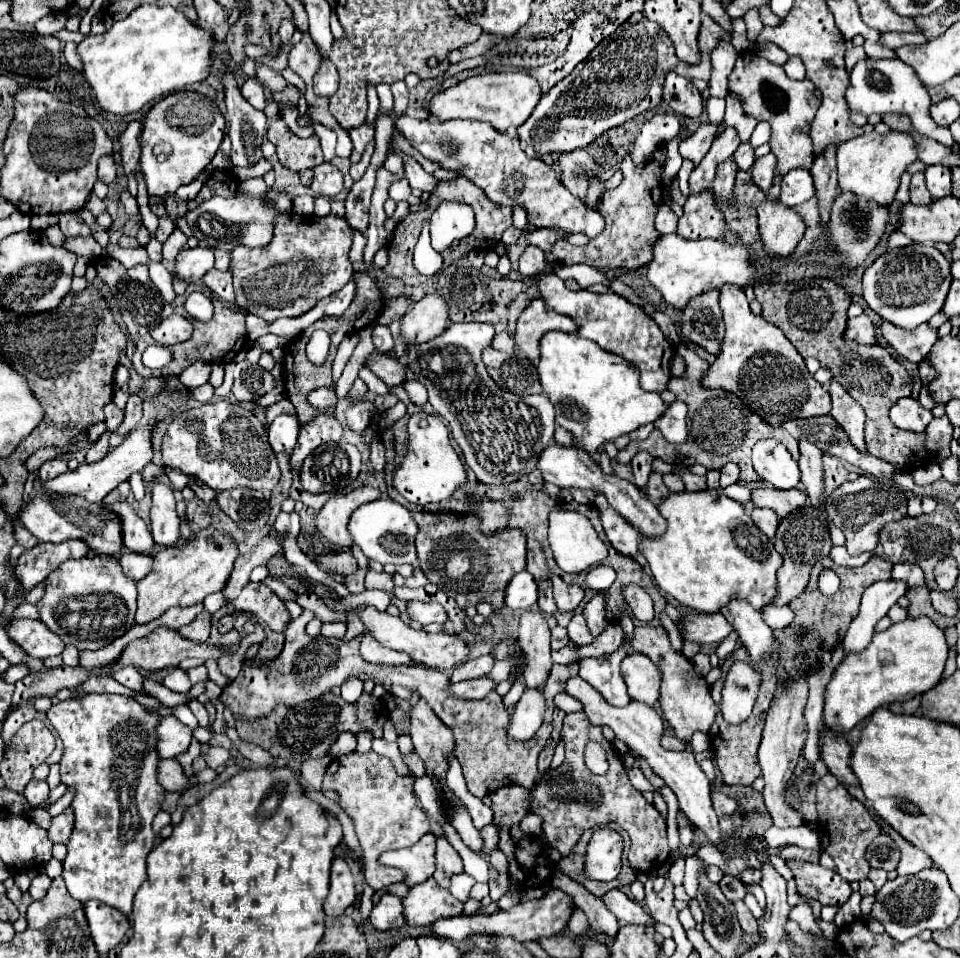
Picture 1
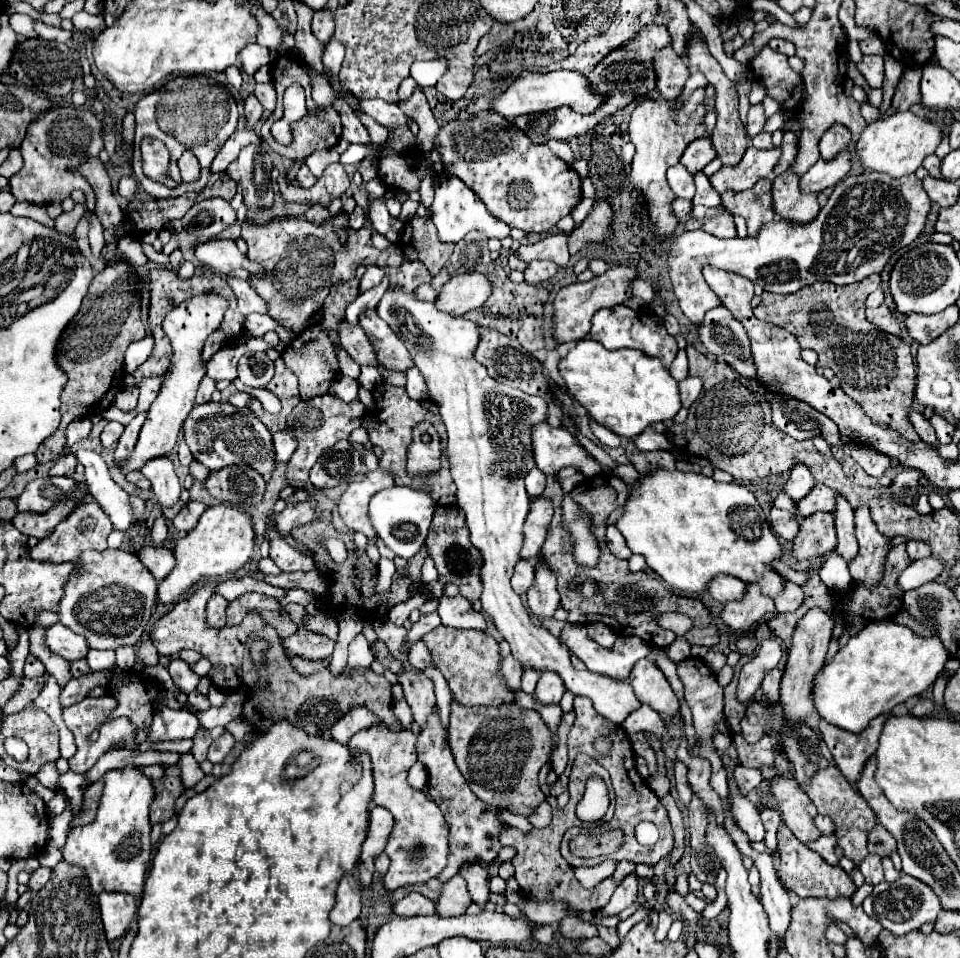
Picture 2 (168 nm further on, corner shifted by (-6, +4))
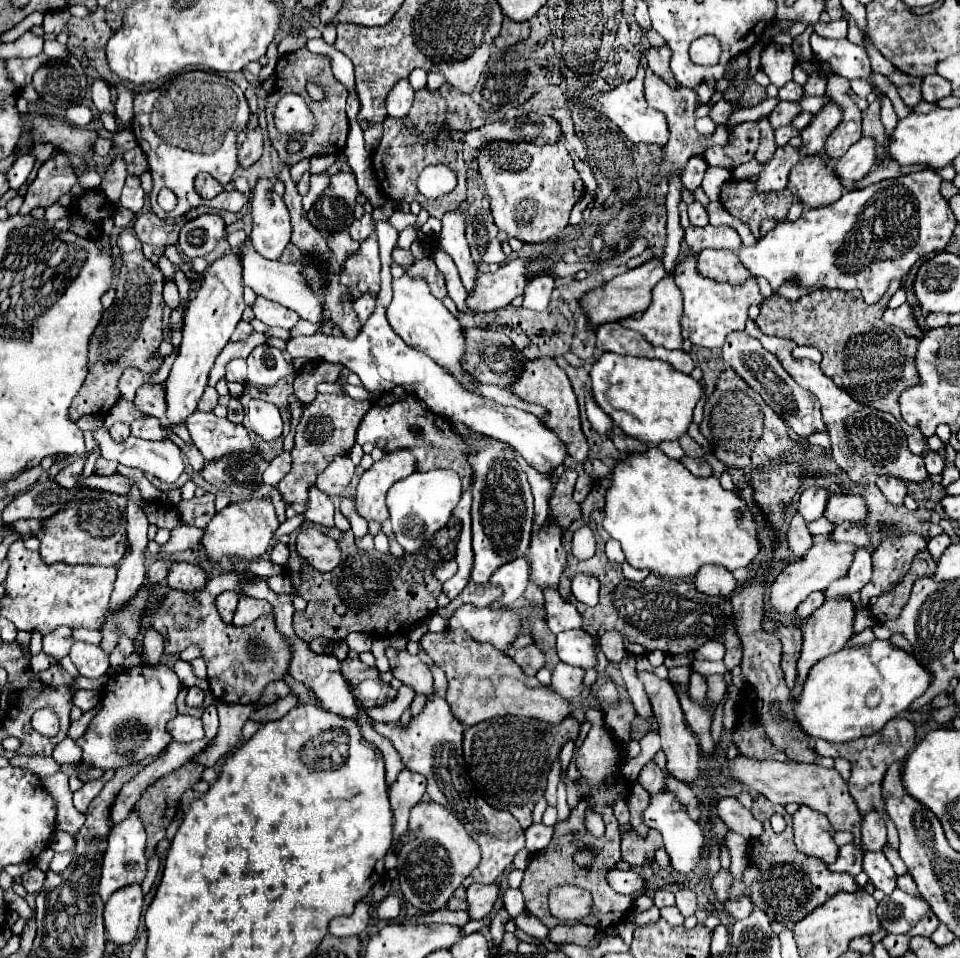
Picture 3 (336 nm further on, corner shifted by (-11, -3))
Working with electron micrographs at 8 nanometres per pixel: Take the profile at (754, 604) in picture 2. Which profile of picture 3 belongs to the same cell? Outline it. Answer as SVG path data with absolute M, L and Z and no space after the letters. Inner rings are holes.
M824 540L820 544L814 544L804 558L788 564L778 574L776 582L770 586L770 602L772 602L774 610L780 612L780 614L792 614L800 606L800 602L806 600L806 596L810 592L816 592L816 590L822 590L824 592L830 586L830 582L834 582L836 578L846 576L856 550L858 548L854 544L848 544L848 542Z

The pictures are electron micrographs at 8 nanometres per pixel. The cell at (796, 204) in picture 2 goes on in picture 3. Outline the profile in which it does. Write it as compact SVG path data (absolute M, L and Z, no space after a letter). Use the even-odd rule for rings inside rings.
M820 154L804 156L790 172L788 186L806 206L826 206L842 196L842 180L824 162L826 158Z

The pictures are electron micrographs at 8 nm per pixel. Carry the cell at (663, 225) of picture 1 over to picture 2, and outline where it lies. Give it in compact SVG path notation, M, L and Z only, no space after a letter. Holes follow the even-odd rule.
M677 197L677 199L671 201L671 211L673 211L673 215L677 217L679 223L681 221L687 221L691 217L691 201Z

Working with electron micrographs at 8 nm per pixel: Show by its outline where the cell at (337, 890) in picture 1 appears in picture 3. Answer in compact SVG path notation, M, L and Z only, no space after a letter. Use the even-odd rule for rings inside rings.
M358 902L352 916L340 916L340 918L334 918L330 922L330 934L338 936L338 938L358 936L358 934L362 934L366 930L368 920L370 920L368 906L364 902Z

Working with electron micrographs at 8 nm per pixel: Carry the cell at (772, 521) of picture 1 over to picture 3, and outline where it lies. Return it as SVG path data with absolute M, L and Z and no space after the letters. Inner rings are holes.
M794 514L788 526L788 544L796 556L804 556L812 546L812 534L808 532L806 522L800 518L800 514Z

